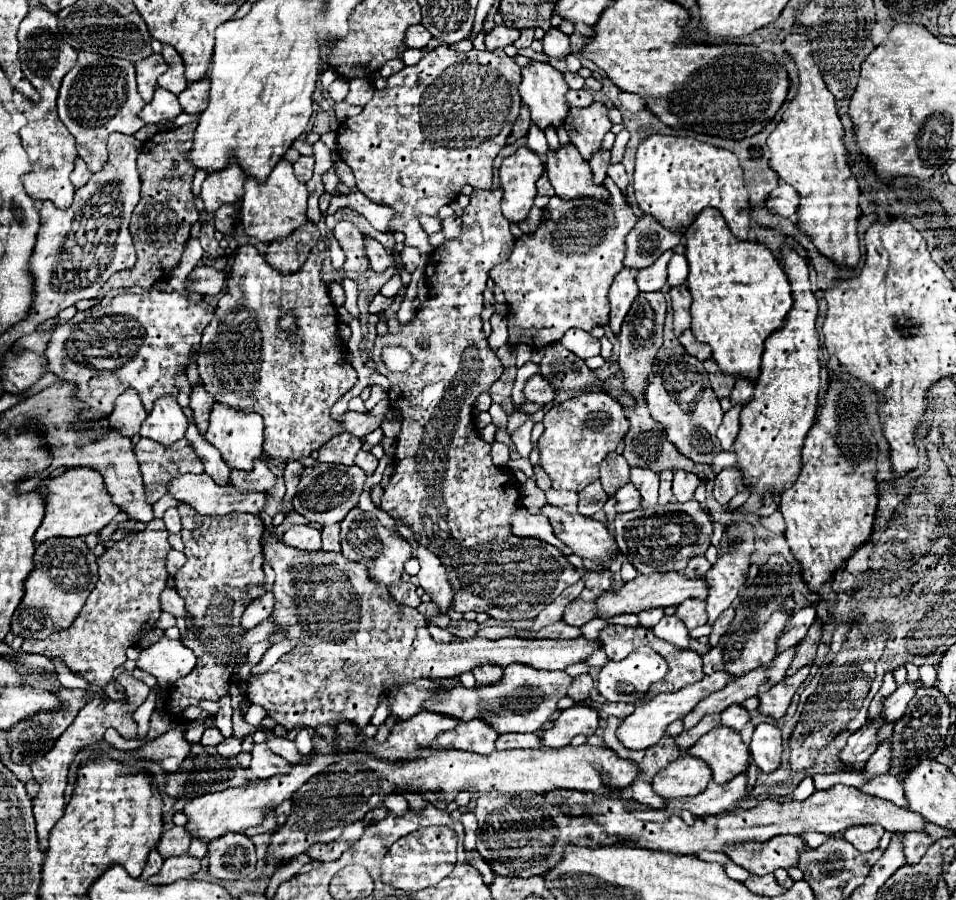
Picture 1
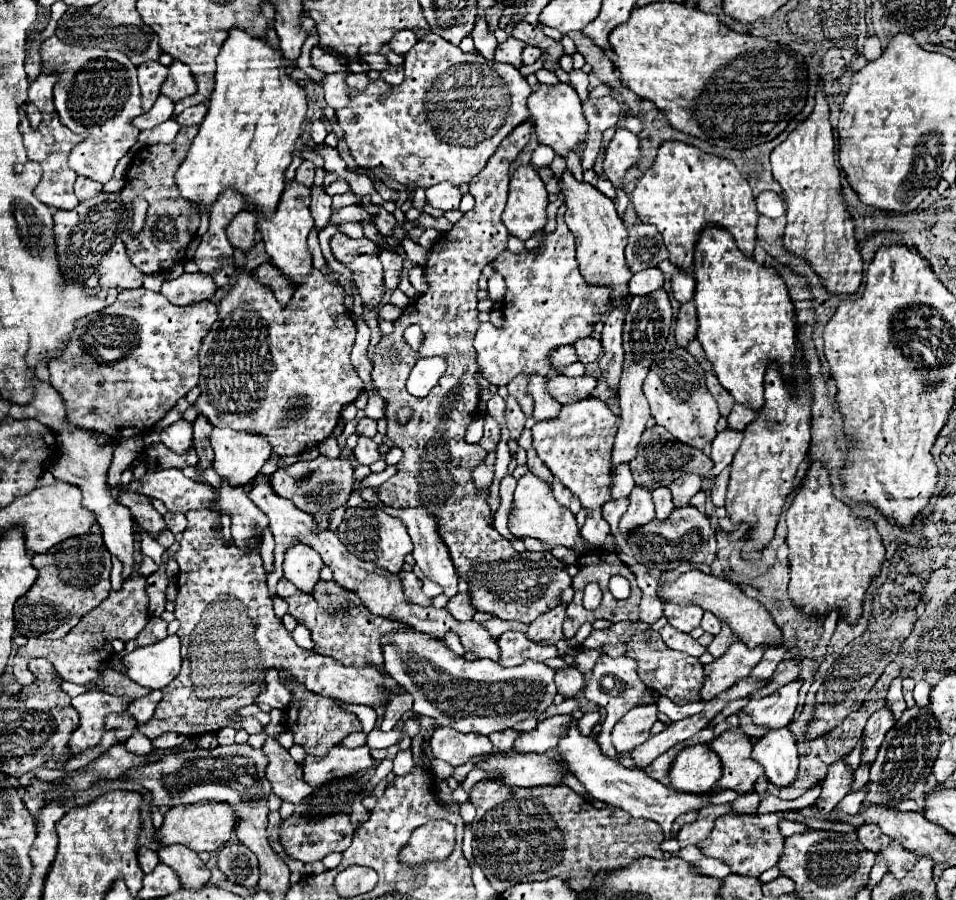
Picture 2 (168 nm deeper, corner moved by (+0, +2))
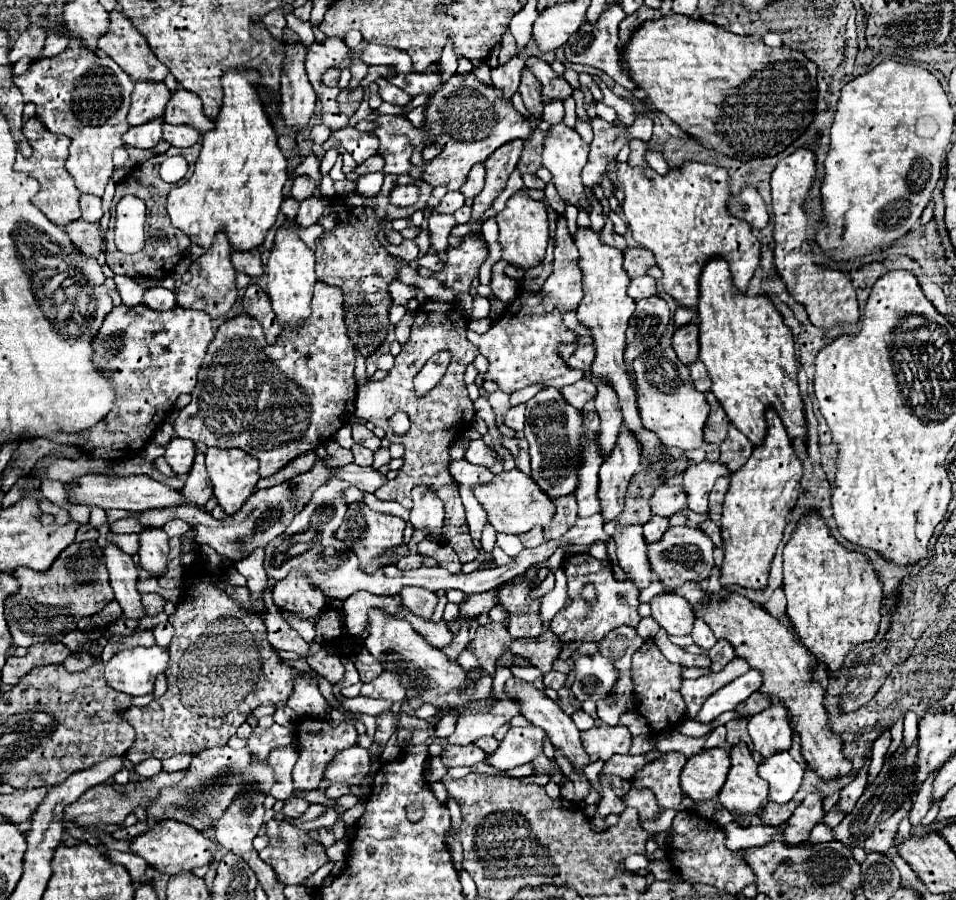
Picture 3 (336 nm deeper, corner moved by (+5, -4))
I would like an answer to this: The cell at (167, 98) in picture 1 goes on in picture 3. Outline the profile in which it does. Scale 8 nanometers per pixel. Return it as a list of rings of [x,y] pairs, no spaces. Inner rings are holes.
[[[152,119],[150,123],[134,125],[124,135],[124,145],[128,147],[140,147],[140,149],[152,149],[162,139],[162,123],[164,119]]]

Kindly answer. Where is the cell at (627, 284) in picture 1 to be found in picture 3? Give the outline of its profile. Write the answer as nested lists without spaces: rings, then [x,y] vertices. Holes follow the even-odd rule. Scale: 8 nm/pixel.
[[[606,381],[598,383],[596,393],[596,411],[600,415],[600,431],[598,439],[602,443],[602,453],[608,455],[614,449],[620,425],[622,425],[622,411],[618,405],[618,395],[614,393],[614,387]]]

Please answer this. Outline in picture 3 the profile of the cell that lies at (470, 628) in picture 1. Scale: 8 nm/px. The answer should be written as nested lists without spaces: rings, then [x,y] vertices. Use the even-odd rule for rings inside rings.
[[[400,605],[398,607],[398,613],[394,613],[394,615],[390,615],[390,613],[386,613],[384,611],[384,615],[388,615],[388,617],[394,617],[394,619],[406,619],[408,623],[412,623],[412,627],[420,633],[420,635],[424,635],[424,639],[430,643],[430,645],[434,645],[434,647],[448,647],[450,643],[452,643],[452,639],[454,639],[454,633],[448,629],[448,625],[446,625],[446,621],[442,619],[442,621],[432,621],[432,619],[422,619],[422,617],[416,617],[410,609],[406,609],[404,605]]]

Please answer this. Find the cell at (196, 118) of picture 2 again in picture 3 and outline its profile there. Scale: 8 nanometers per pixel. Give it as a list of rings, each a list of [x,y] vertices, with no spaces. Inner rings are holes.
[[[164,123],[164,139],[174,145],[174,147],[190,147],[194,143],[198,143],[200,139],[200,131],[196,131],[190,125],[170,125]]]

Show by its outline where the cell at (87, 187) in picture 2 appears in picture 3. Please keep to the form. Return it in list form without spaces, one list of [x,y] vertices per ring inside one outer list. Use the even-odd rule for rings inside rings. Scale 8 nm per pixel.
[[[82,193],[80,195],[80,209],[82,209],[82,219],[86,221],[100,221],[102,219],[102,201],[96,195]]]

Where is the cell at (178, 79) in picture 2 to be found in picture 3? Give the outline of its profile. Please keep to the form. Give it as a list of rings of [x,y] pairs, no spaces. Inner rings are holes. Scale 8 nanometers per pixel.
[[[178,85],[178,89],[170,95],[166,103],[164,121],[174,123],[174,125],[190,123],[192,127],[198,127],[202,133],[210,131],[212,127],[212,121],[206,119],[202,113],[202,101],[198,99],[198,95],[182,89],[182,85]]]

